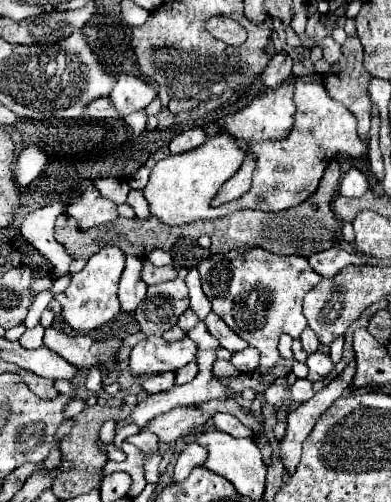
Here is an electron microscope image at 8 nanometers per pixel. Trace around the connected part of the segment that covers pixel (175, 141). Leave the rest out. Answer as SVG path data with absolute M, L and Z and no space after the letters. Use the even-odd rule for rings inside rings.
M196 127L196 129L190 129L190 131L184 131L184 133L176 135L171 140L169 149L172 154L182 154L200 147L204 141L206 141L204 131L200 127Z

